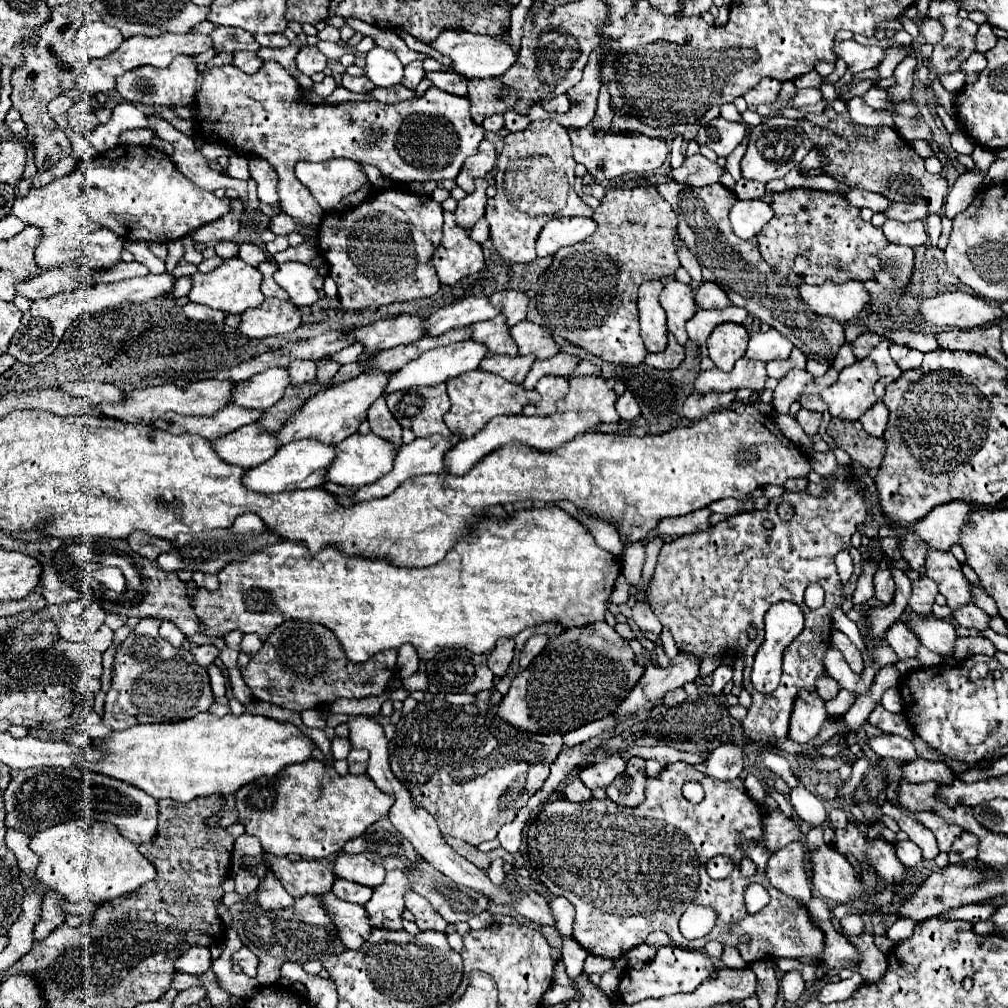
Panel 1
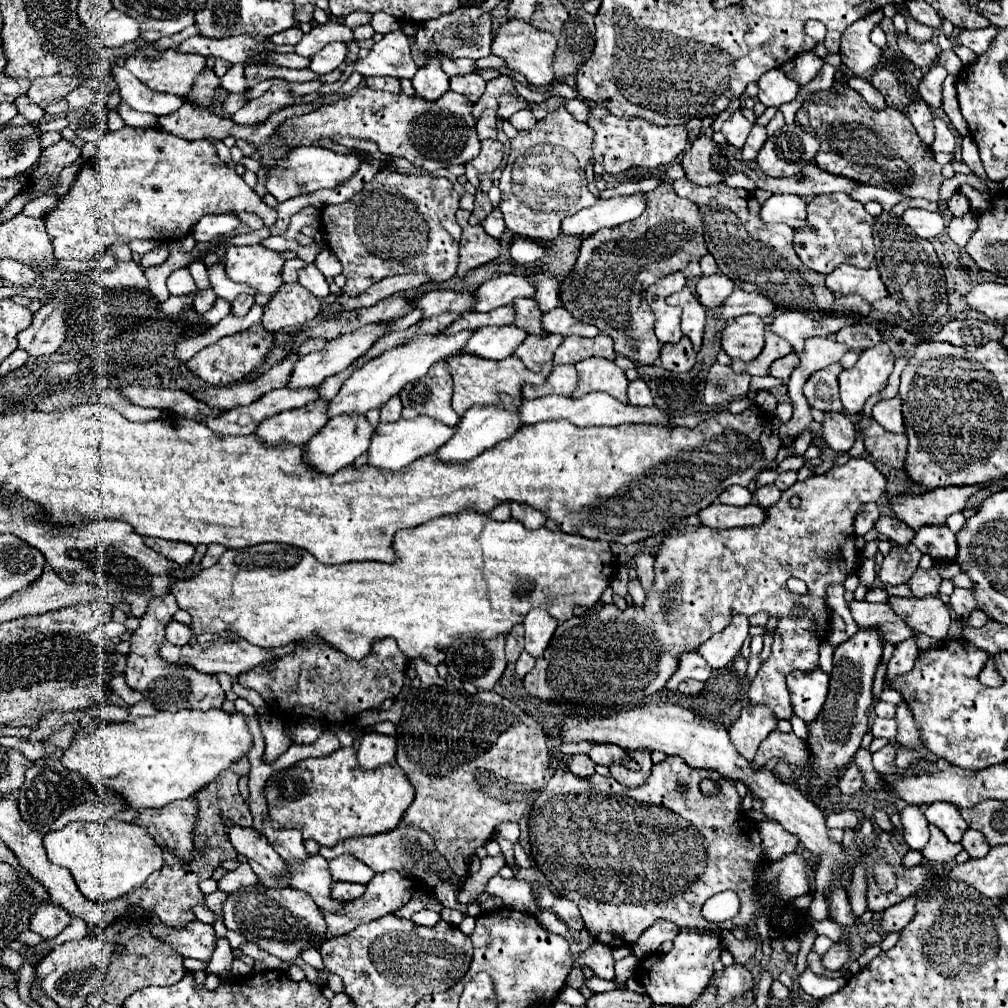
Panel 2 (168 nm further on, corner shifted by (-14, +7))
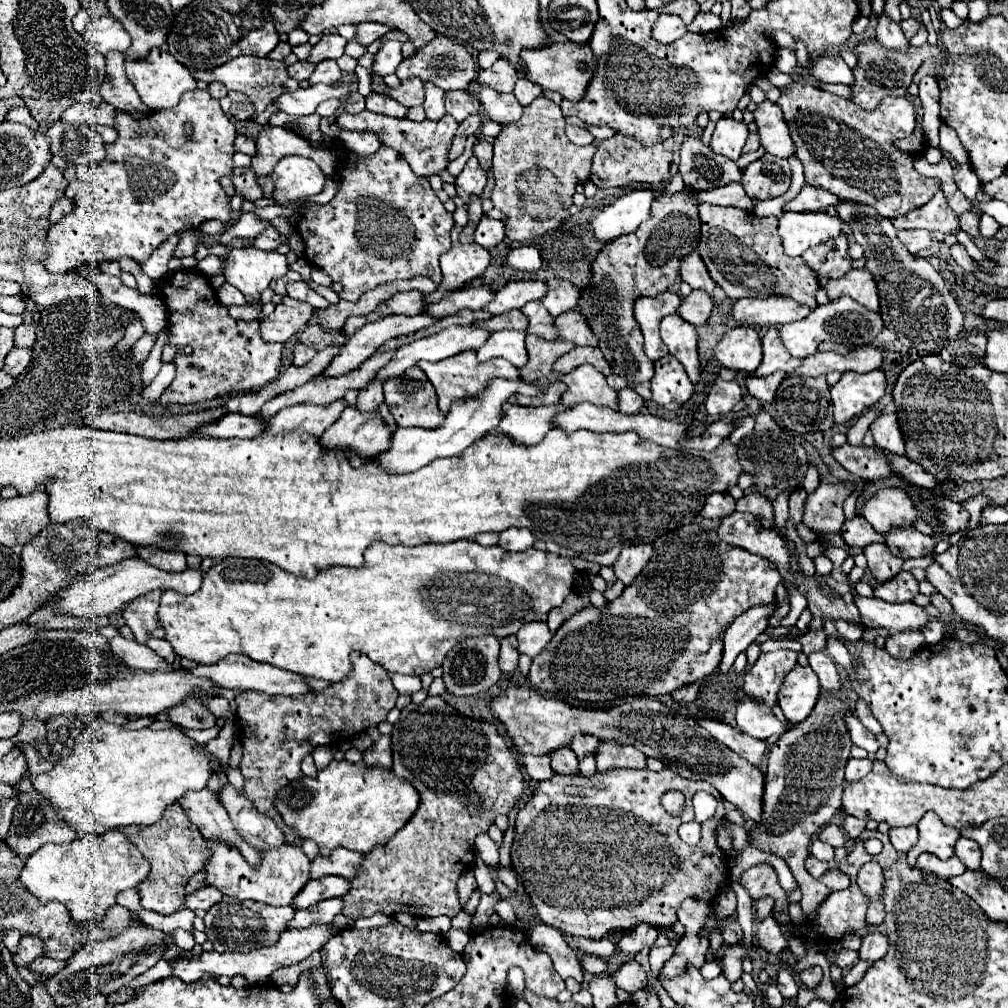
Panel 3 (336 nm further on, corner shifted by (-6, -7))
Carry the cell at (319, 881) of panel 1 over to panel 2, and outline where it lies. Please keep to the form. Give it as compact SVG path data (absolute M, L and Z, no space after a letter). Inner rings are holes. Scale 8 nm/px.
M266 814L264 822L262 822L262 830L260 830L268 842L272 844L272 848L286 860L286 862L302 862L306 858L306 850L302 844L302 834L300 830L276 830L272 828L272 820Z

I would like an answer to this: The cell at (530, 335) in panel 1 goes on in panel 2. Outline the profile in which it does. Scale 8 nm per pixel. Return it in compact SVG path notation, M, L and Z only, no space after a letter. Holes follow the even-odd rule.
M558 306L550 312L544 314L542 318L544 322L544 328L548 332L556 332L556 334L562 334L562 336L572 336L572 334L578 334L578 336L598 336L600 330L596 326L590 326L590 324L584 324L582 320L574 320L574 316L564 308L564 306Z

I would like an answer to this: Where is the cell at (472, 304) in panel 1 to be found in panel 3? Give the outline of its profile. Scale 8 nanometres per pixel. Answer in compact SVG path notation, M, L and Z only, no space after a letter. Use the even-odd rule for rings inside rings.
M514 280L508 282L504 288L500 288L494 294L492 302L484 306L484 310L490 312L492 316L498 316L514 308L522 308L532 300L540 300L544 294L546 294L544 280Z

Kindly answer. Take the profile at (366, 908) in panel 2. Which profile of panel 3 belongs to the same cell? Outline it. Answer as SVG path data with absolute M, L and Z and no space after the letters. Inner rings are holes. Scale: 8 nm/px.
M312 924L308 928L302 928L302 930L286 930L282 936L280 936L280 942L276 942L276 946L268 946L268 948L256 948L256 950L250 950L248 954L218 954L216 950L212 952L202 952L200 958L184 958L184 962L176 962L174 964L174 976L178 976L180 980L184 982L196 982L202 978L202 974L214 974L214 976L236 976L236 974L242 974L248 978L250 984L258 984L258 982L266 982L268 976L282 968L282 966L292 966L292 964L298 964L302 962L304 958L308 958L310 954L314 952L320 952L326 942L338 934L340 928L336 924Z

